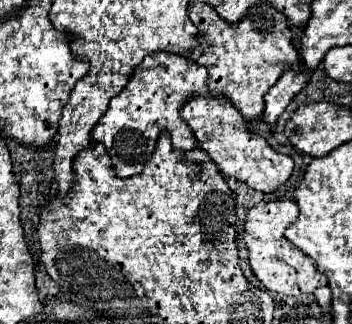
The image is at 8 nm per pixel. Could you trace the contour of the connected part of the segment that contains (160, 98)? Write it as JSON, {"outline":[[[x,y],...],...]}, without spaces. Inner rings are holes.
{"outline":[[[170,52],[150,54],[134,70],[126,88],[110,100],[106,114],[92,130],[92,138],[106,146],[106,152],[112,160],[112,168],[120,178],[140,174],[144,170],[144,164],[156,150],[156,140],[162,130],[170,134],[172,146],[176,150],[186,152],[198,146],[196,136],[180,116],[180,110],[186,100],[200,94],[208,94],[208,90],[208,70],[204,66]]]}

